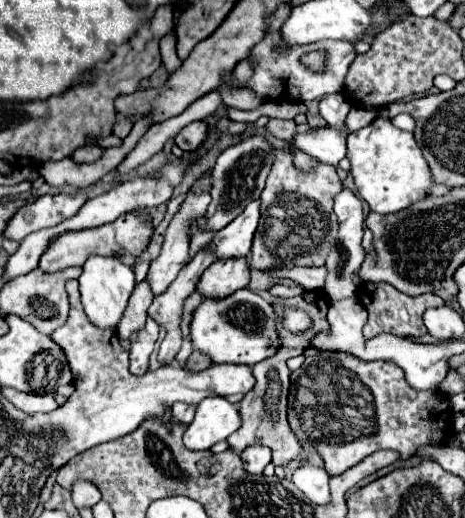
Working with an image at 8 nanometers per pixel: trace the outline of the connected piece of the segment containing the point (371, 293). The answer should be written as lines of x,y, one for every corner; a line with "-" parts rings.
363,283
363,285
359,285
359,299
363,301
363,307
369,313
369,319
363,327
365,337
375,337
377,333
393,333
397,337
423,337
427,333
423,319
421,319
423,313
429,307
443,307
445,305
445,301
433,293
411,297
411,295
397,291
389,283

